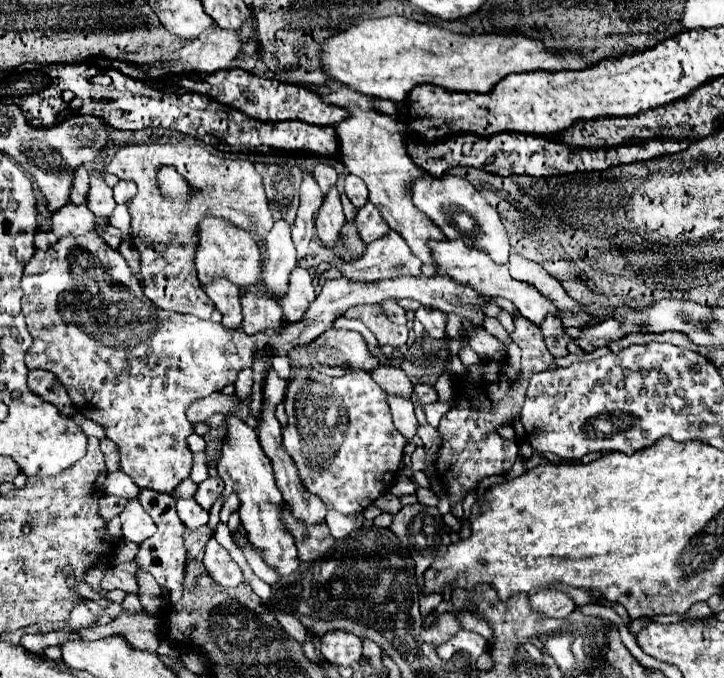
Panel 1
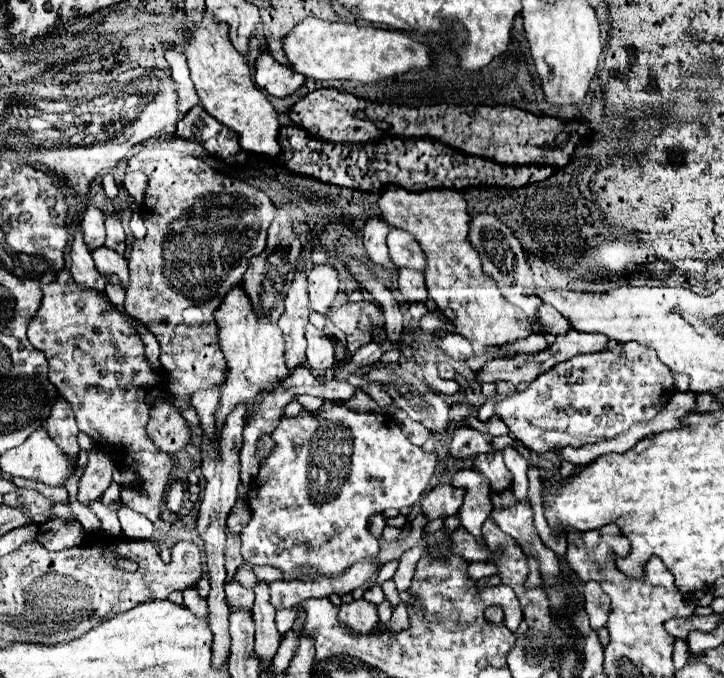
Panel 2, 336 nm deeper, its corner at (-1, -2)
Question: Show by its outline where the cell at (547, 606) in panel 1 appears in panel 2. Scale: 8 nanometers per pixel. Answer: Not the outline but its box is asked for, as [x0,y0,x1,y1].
[583,582,609,630]

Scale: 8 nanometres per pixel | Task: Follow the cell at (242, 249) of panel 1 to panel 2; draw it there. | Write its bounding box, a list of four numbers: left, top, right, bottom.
[215,284,287,428]

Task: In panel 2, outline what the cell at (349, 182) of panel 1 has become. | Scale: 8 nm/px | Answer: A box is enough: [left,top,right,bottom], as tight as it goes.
[363,216,397,270]

